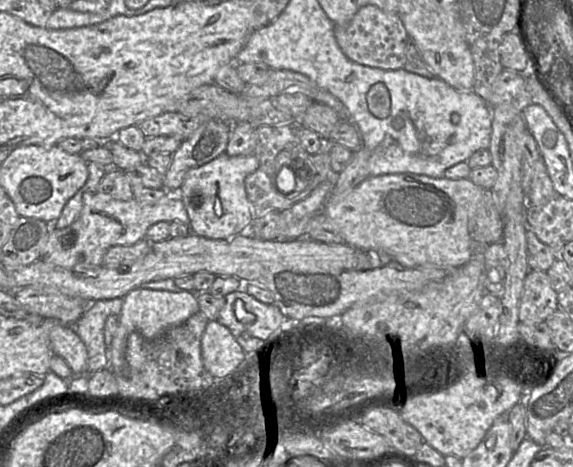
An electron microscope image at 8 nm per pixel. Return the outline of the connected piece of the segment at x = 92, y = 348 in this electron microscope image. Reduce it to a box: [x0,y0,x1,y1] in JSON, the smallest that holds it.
[74,298,123,374]

